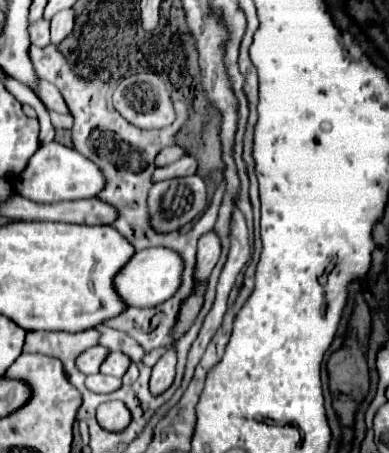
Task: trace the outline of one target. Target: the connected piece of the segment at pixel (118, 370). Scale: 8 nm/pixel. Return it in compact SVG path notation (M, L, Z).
M112 351L112 353L106 357L106 361L102 363L100 373L112 375L112 377L120 377L120 379L122 379L124 373L128 371L128 367L130 367L130 357L124 355L124 353Z

